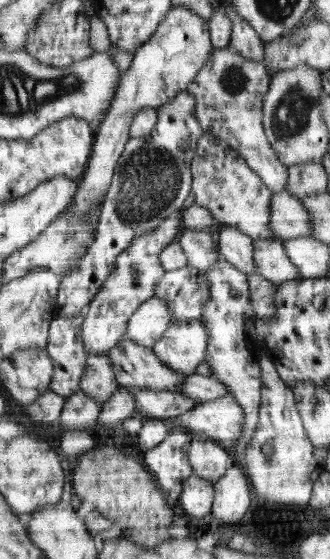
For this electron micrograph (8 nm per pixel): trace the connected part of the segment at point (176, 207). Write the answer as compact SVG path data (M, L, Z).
M187 91L163 103L159 123L146 137L130 138L117 162L114 178L101 209L95 237L81 259L78 273L62 275L59 287L59 317L76 317L103 288L115 271L118 256L144 233L152 233L164 219L179 211L191 197L191 160L195 158L203 125L197 115L197 100Z

